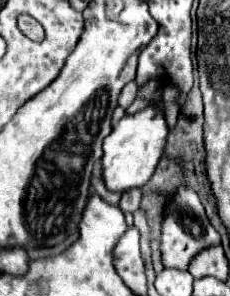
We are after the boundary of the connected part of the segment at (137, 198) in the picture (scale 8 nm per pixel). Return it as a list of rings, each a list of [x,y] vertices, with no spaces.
[[[131,188],[131,192],[123,192],[121,196],[121,202],[119,202],[119,208],[123,212],[135,212],[139,208],[139,202],[141,202],[141,190],[139,188]]]

